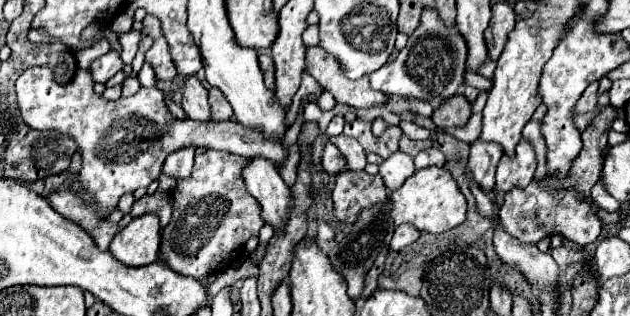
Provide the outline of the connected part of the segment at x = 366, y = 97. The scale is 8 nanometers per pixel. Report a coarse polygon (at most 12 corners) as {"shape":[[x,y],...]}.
{"shape":[[319,46],[307,48],[309,72],[341,104],[371,108],[387,100],[367,76],[349,80]]}

